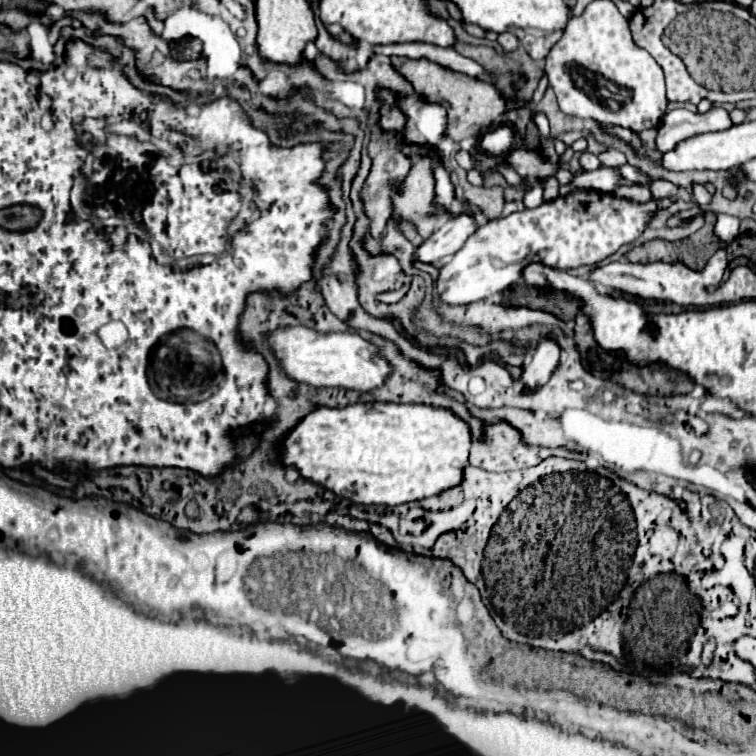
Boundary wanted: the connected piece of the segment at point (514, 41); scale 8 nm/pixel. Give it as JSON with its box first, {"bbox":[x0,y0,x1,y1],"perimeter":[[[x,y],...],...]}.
{"bbox":[498,32,518,52],"perimeter":[[[504,32],[502,36],[498,36],[498,44],[506,50],[506,52],[512,52],[512,50],[516,50],[518,48],[518,38],[514,36],[514,34],[510,34],[510,32]]]}

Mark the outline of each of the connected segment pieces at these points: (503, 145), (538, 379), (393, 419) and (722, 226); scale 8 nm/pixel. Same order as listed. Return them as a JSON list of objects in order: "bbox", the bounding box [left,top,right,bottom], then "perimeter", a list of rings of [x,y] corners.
[{"bbox":[478,124,516,156],"perimeter":[[[502,124],[502,126],[496,126],[496,128],[488,130],[486,134],[482,134],[482,138],[478,142],[478,150],[488,156],[502,156],[502,154],[508,154],[510,150],[514,150],[514,142],[516,142],[514,128],[508,124]]]},{"bbox":[520,338,560,390],"perimeter":[[[544,338],[538,344],[538,348],[534,350],[534,356],[530,358],[528,366],[524,366],[524,370],[522,370],[522,376],[520,376],[522,384],[528,390],[542,388],[550,380],[554,368],[558,366],[558,356],[560,356],[560,348],[558,348],[556,340]]]},{"bbox":[278,402,470,506],"perimeter":[[[356,402],[344,408],[314,406],[310,414],[300,418],[278,450],[278,462],[294,466],[302,478],[324,486],[336,496],[348,498],[356,504],[386,504],[398,506],[428,496],[436,496],[462,480],[462,470],[468,464],[470,428],[446,408],[432,408],[424,404],[388,404],[384,402]]]},{"bbox":[714,214,740,244],"perimeter":[[[717,214],[718,219],[714,226],[714,236],[728,244],[732,242],[734,238],[740,235],[740,220],[734,216],[728,214]]]}]

